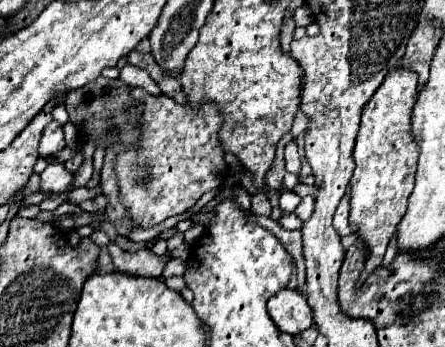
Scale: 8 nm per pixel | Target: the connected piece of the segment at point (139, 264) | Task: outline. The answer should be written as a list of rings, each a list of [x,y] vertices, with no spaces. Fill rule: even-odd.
[[[110,243],[108,249],[112,253],[116,271],[134,275],[134,277],[152,277],[152,279],[162,277],[164,257],[154,255],[150,249],[140,249],[136,253],[130,253],[130,251],[124,251],[122,247],[118,247],[116,243]]]

